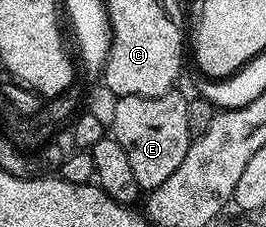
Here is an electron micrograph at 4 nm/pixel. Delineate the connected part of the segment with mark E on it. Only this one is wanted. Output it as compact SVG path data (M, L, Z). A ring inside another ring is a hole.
M172 90L160 97L124 95L116 101L116 113L108 127L112 137L124 145L139 188L153 189L168 181L180 161L184 161L184 153L188 153L192 142L190 107L185 97L178 94L177 90Z

